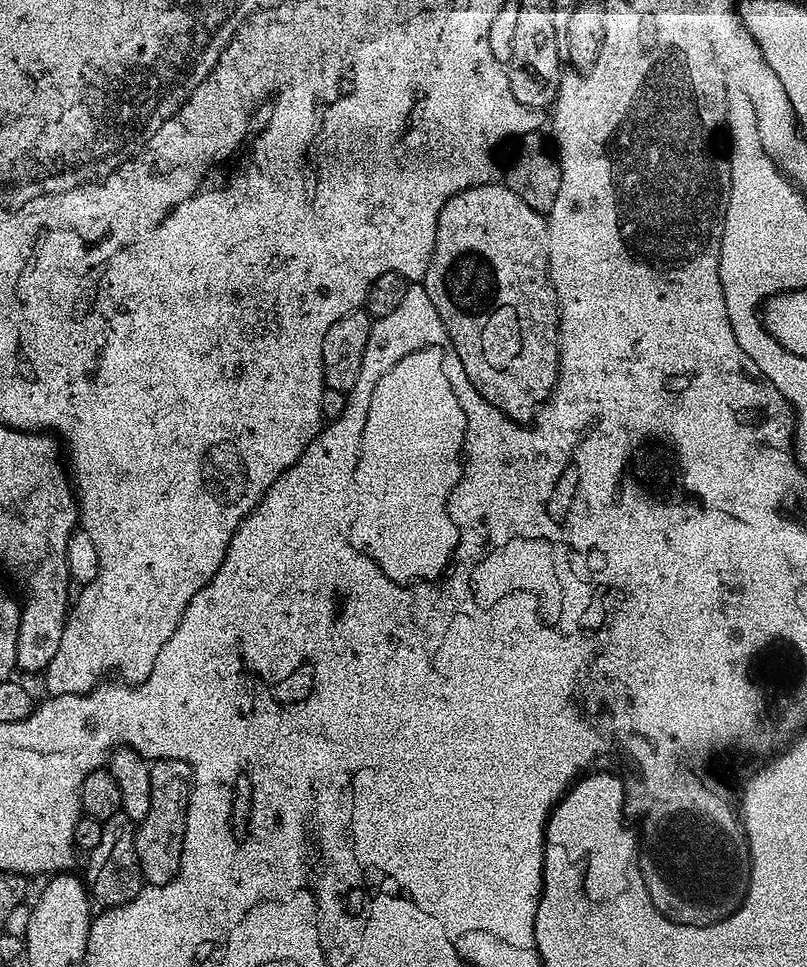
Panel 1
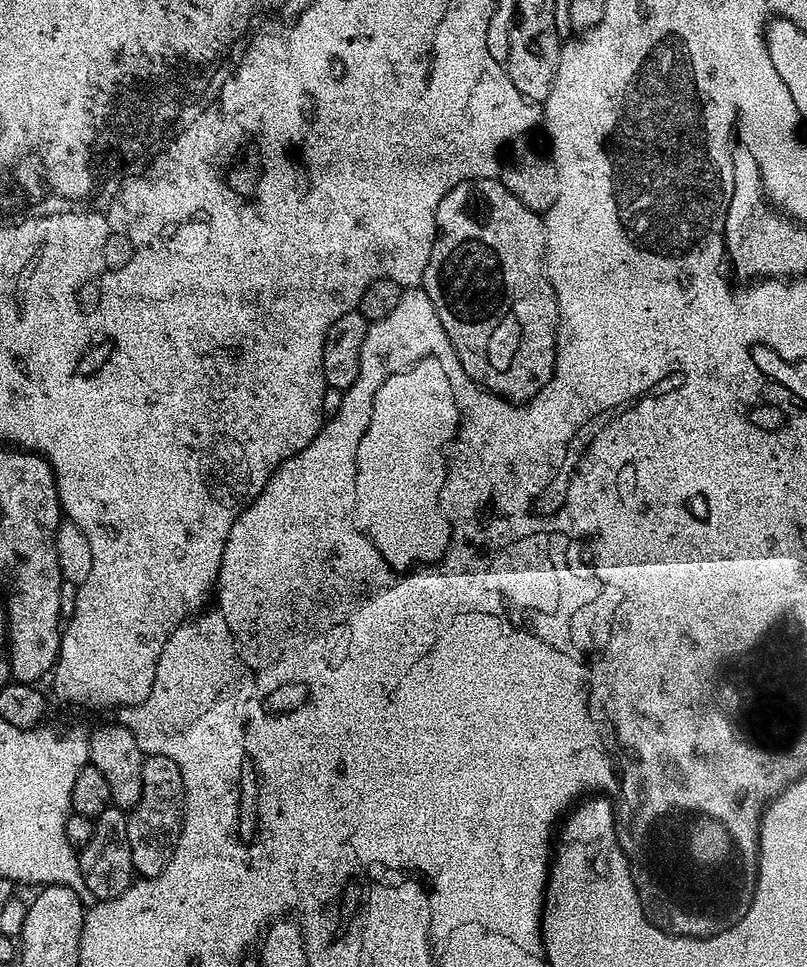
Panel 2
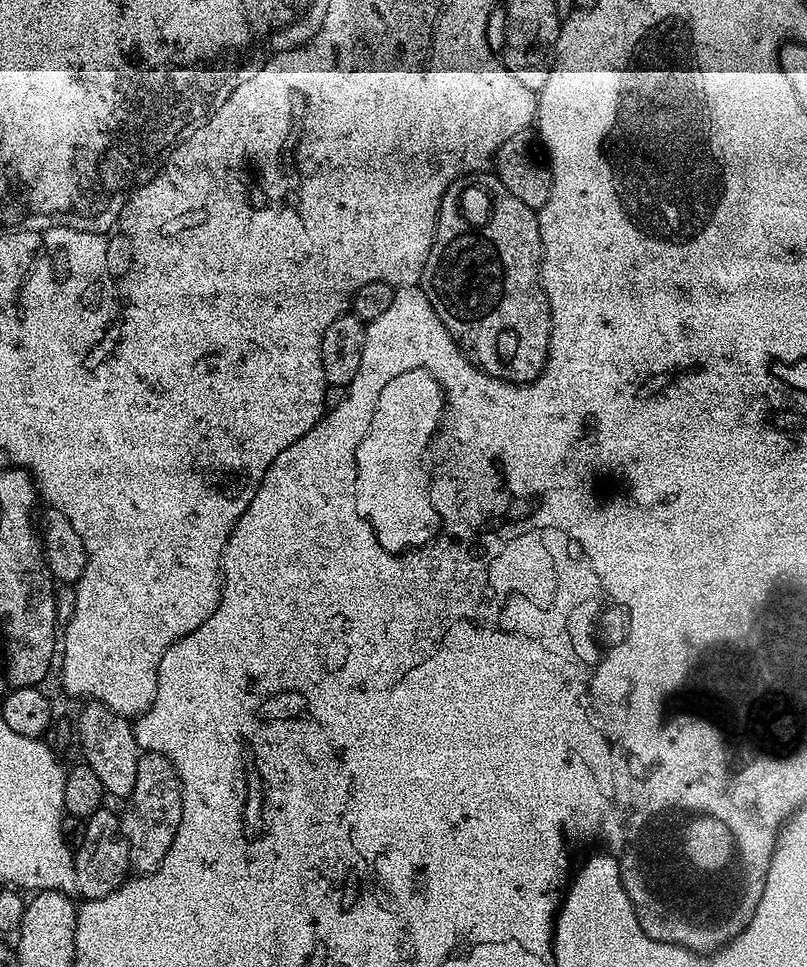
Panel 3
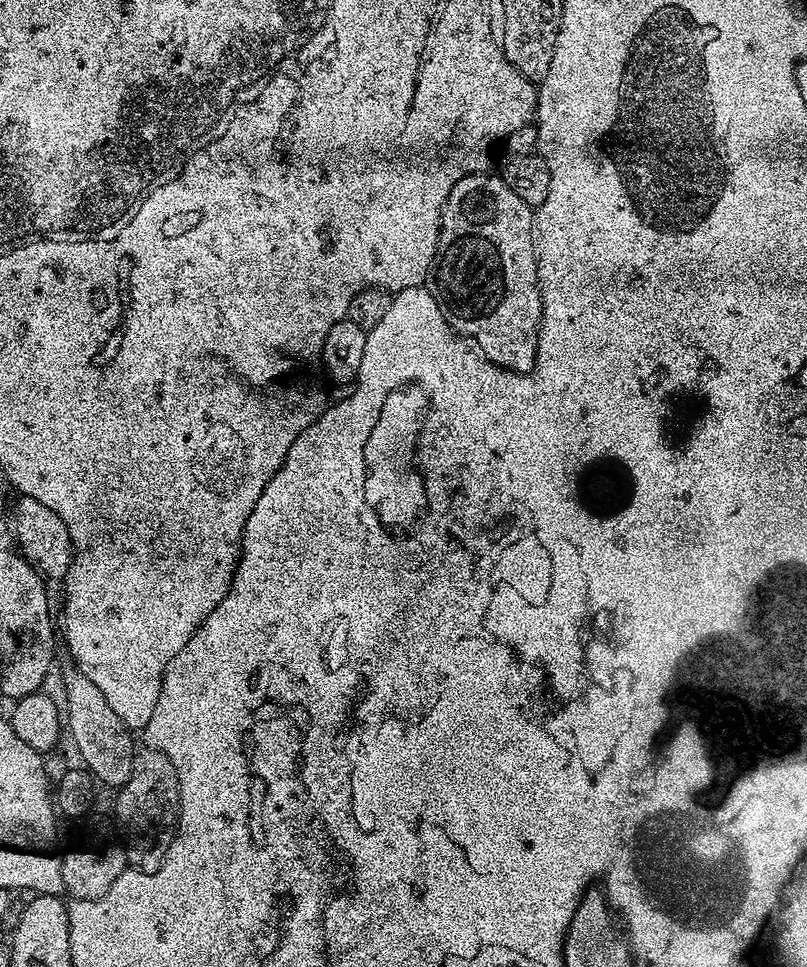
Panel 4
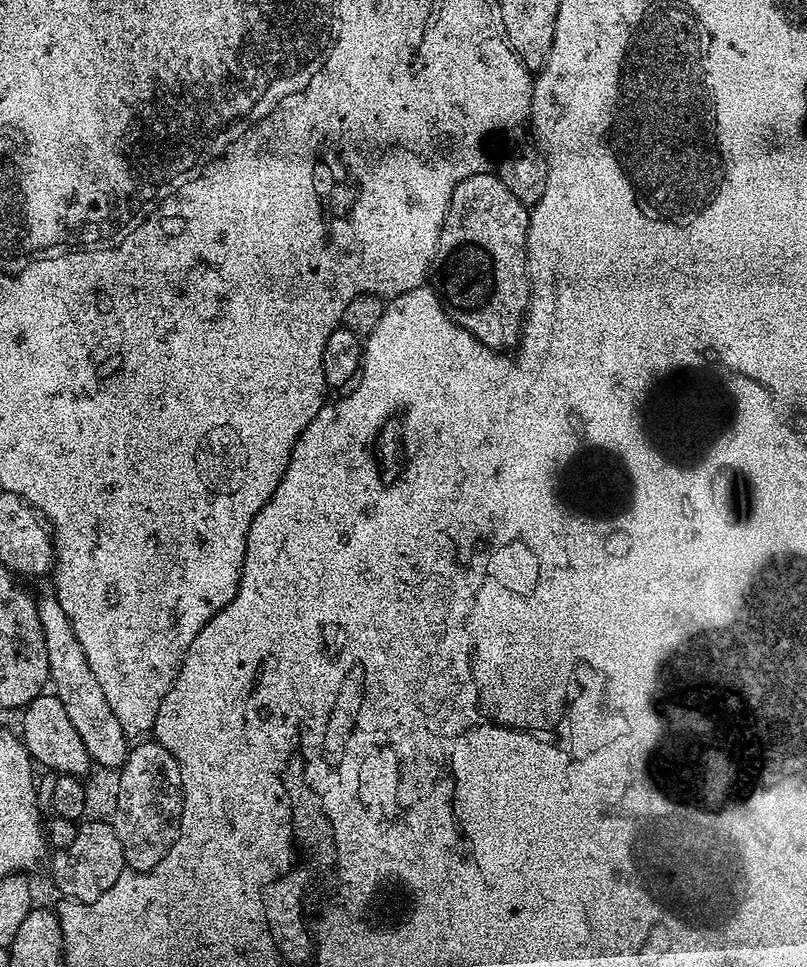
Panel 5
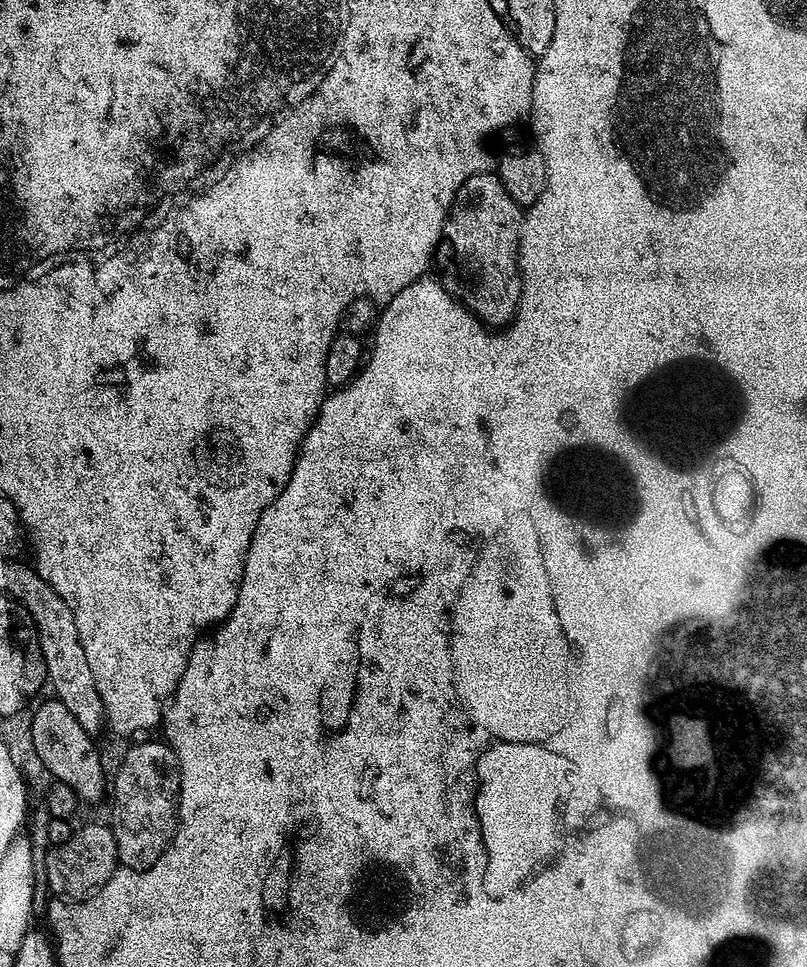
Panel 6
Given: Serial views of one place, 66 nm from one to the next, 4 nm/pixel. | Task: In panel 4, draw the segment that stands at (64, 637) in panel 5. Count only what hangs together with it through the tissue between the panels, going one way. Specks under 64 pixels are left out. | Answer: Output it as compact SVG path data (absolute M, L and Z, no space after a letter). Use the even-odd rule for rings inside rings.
M68 666L64 672L64 700L62 696L62 708L66 713L66 732L72 735L72 744L76 747L76 752L81 756L83 767L92 773L93 777L101 785L109 784L112 790L118 790L130 778L130 770L134 770L134 758L138 751L138 745L132 741L134 736L133 729L127 728L122 722L122 718L118 718L118 714L114 714L114 709L110 706L110 702L106 702L106 697L102 695L102 690L98 690L98 686L94 686L94 682L90 682L80 669L75 666Z

